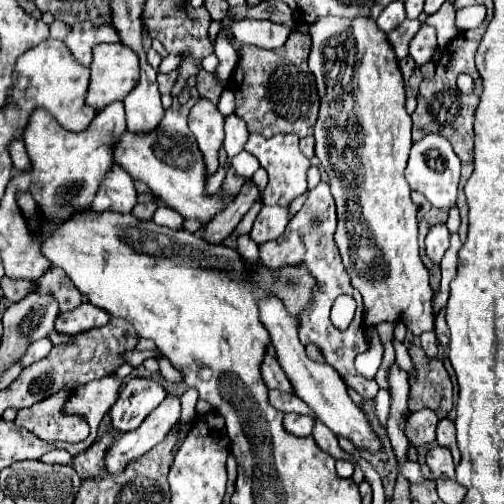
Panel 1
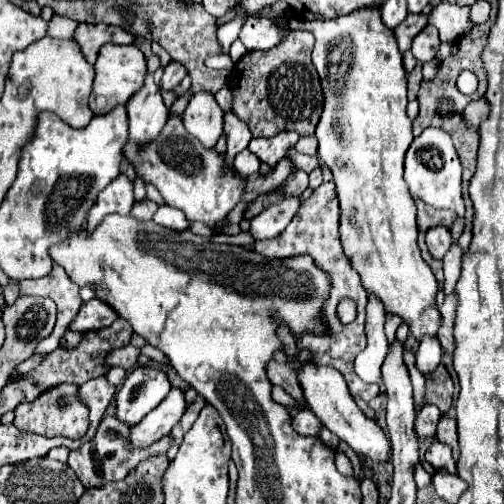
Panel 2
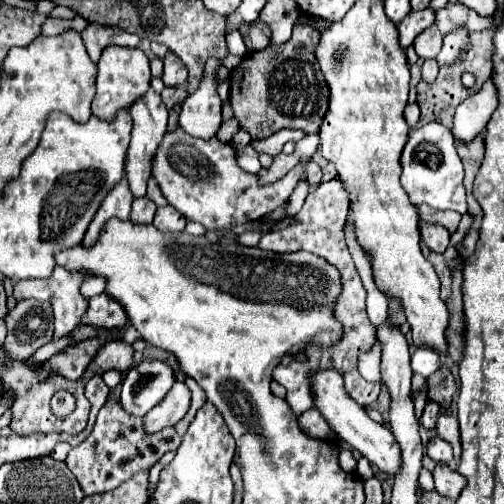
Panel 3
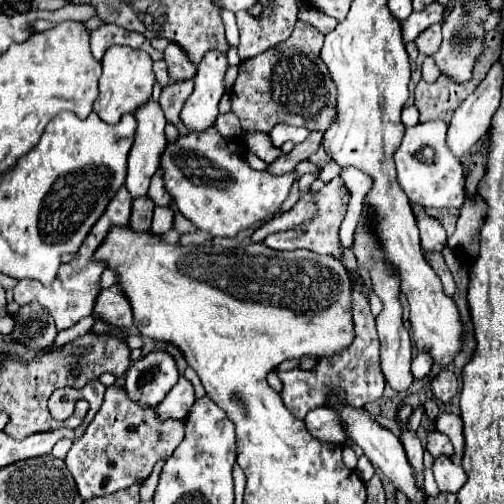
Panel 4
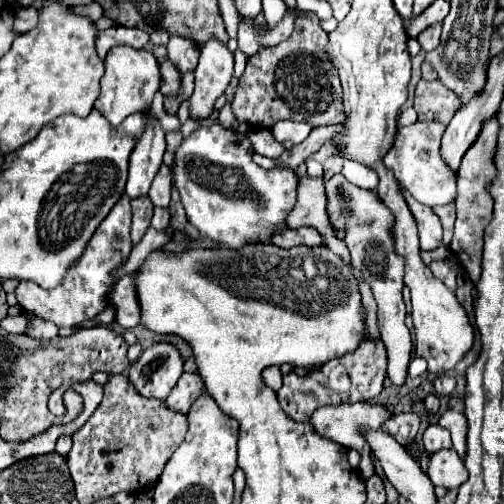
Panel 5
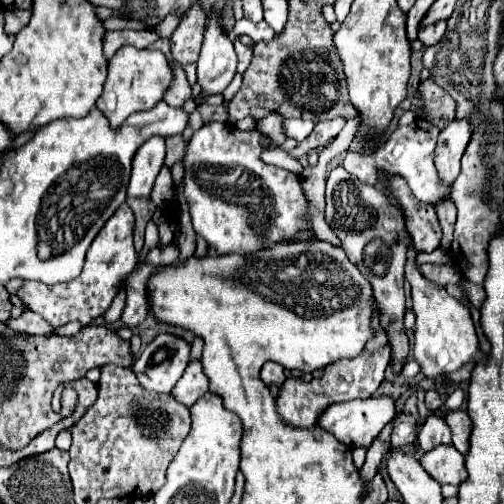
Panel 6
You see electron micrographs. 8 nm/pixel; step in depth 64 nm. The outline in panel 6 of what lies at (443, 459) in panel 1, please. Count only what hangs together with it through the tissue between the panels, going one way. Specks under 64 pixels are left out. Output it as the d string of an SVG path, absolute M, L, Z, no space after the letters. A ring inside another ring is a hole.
M430 414L422 428L420 428L420 434L418 434L418 444L422 450L432 450L436 448L436 444L450 444L450 428L446 424L446 420L442 416L436 416L436 414Z

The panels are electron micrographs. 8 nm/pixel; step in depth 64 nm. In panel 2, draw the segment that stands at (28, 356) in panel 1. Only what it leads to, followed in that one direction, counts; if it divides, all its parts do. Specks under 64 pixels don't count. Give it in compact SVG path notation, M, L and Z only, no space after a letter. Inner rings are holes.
M54 266L52 272L38 280L22 280L20 282L20 294L22 296L44 296L52 298L58 306L58 320L54 326L52 336L44 338L42 344L38 344L36 352L52 352L56 346L60 346L60 338L68 332L70 322L76 318L76 312L82 306L82 298L78 296L78 286L72 284L70 276L60 268Z

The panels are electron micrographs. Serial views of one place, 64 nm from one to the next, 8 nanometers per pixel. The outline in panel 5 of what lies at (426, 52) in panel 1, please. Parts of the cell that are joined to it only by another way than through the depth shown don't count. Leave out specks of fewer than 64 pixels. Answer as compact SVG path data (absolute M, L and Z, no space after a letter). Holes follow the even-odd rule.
M432 24L424 32L420 32L418 42L420 42L424 52L428 52L428 50L432 50L432 48L436 48L440 44L440 32L442 32L442 24Z

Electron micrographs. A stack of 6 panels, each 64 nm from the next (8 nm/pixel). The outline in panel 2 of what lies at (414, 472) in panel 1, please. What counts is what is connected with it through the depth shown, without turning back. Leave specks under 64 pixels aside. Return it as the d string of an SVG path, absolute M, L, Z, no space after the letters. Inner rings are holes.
M420 462L416 465L414 480L418 488L427 487L432 482L432 476L424 470Z

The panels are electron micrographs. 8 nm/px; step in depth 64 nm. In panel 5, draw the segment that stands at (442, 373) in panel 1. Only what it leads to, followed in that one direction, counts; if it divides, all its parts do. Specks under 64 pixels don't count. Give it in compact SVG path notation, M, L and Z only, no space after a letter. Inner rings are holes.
M450 374L438 376L438 378L434 380L436 394L446 394L446 396L450 396L450 394L454 392L454 386L456 386L456 380L454 380L454 376L450 376Z

